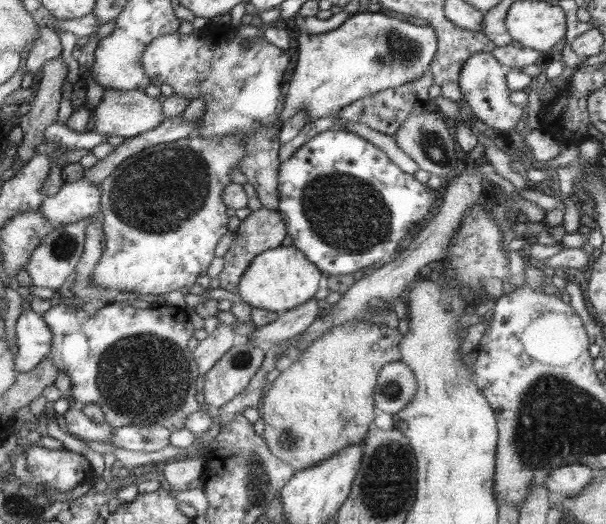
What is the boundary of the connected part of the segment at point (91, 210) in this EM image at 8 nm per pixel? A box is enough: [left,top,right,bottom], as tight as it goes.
[39,179,101,227]

